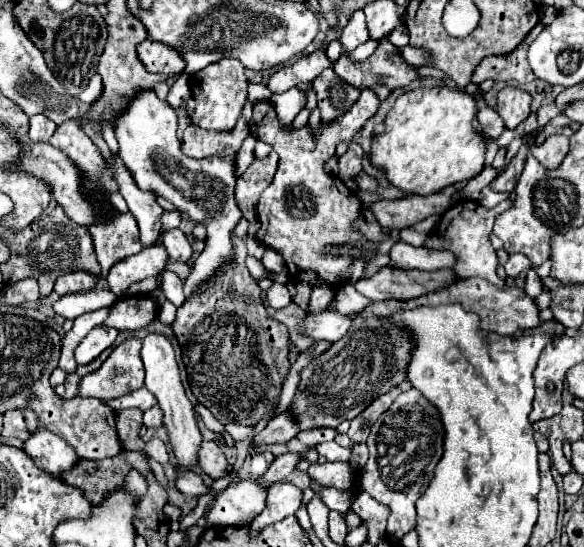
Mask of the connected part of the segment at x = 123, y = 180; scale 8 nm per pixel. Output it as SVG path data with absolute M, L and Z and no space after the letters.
M115 158L113 168L111 168L111 164L107 164L107 168L117 178L119 192L127 200L129 212L135 216L135 220L139 224L141 246L149 248L149 246L157 244L161 240L161 214L163 214L163 208L155 202L155 194L139 190L137 184L133 182L129 170L123 166L123 162L119 158Z

